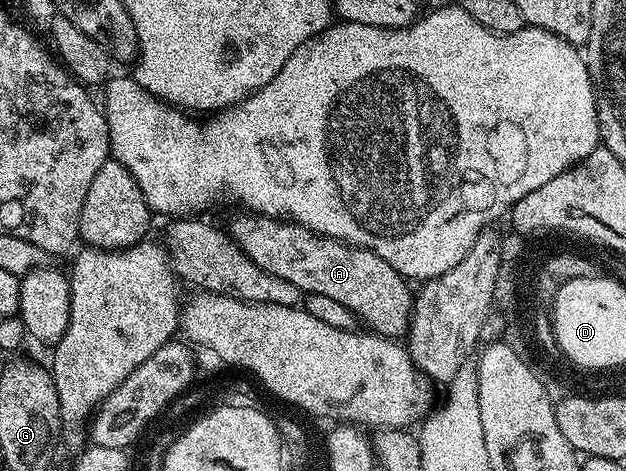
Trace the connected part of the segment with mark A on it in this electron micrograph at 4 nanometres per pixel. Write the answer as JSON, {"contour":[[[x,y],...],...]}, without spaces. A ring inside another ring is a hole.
{"contour":[[[243,214],[232,222],[229,235],[269,274],[293,282],[300,293],[325,294],[349,306],[356,321],[363,320],[372,333],[388,338],[403,338],[411,327],[413,288],[405,277],[393,270],[385,258],[377,258],[368,248],[356,248],[328,236],[317,234],[290,218],[276,218],[262,214]]]}

